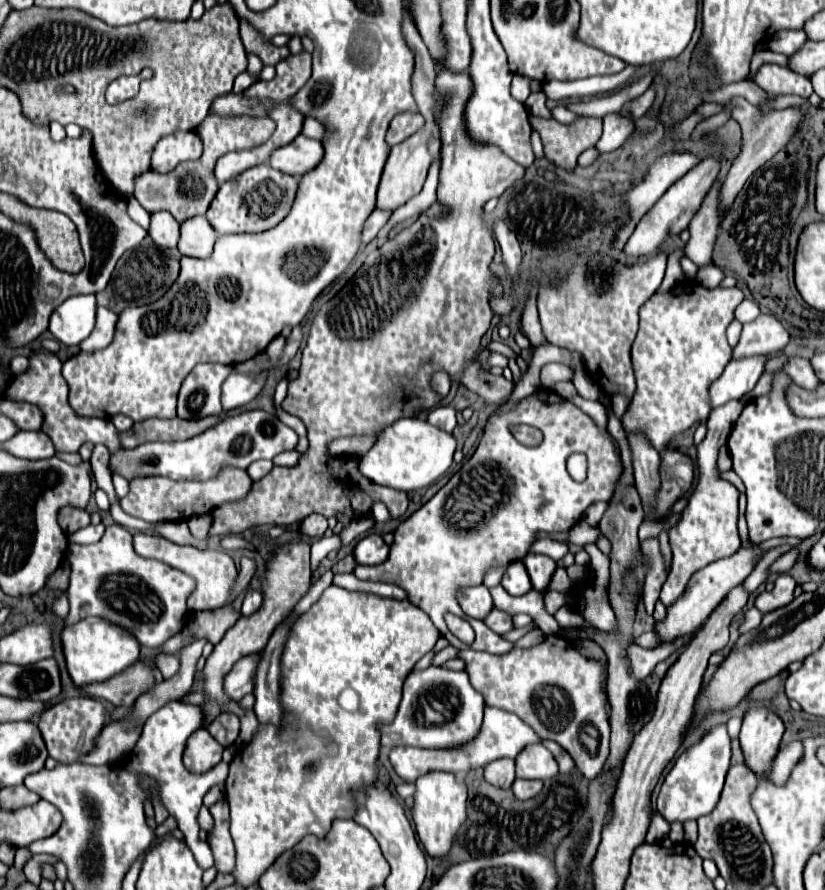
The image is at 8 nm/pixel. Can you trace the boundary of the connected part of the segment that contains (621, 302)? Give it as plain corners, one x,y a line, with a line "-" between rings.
594,254
580,256
572,274
560,288
540,288
538,312
540,324
550,344
578,350
584,354
586,370
600,388
610,394
622,392
632,396
636,390
636,376
630,360
630,346
638,330
640,306
658,290
666,272
666,254
652,256
644,264
630,268
616,264
610,256

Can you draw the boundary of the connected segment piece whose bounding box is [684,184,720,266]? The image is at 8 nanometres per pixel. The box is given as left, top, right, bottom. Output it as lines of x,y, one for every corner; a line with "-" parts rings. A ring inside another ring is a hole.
714,184
708,192
708,196
702,202
702,208
690,222
690,240
684,248
686,256
696,264
704,266
710,262
714,242
716,242
716,232
718,232
718,184

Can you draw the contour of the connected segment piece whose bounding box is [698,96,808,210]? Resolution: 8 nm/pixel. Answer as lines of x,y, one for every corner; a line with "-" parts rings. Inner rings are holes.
740,96
732,98
728,104
708,102
708,104
704,104
704,108
698,108
698,112
702,112
702,116
708,118
708,114
718,114
718,112
722,112
722,110
726,110
726,108
730,108
730,116
740,125
742,140
740,156
734,160
732,168
729,169
728,178
726,178
726,182
724,182
724,186
722,186
720,204
722,204
724,210
730,208
732,200
736,198
736,194
740,192
740,188
746,184
746,180
748,180
758,168
762,168
776,152
780,152
780,150
792,140
792,136
800,130
802,122
804,122
806,116
808,116
804,108
794,106
794,108
786,108
786,110
776,110
776,112
772,112
772,116
768,116
768,120
762,120
762,122
760,122
760,120
756,120
756,106
752,106
746,98
740,98

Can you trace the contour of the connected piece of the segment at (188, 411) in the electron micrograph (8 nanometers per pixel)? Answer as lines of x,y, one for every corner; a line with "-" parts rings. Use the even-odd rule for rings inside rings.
198,364
184,380
178,394
180,418
204,418
210,414
222,414
220,386
226,380
230,366

